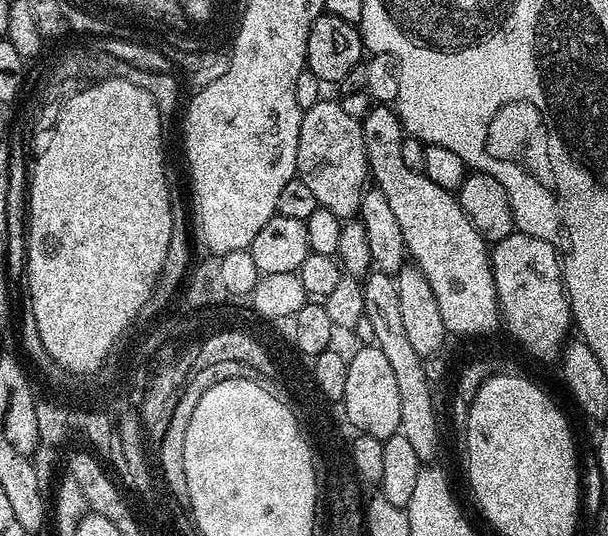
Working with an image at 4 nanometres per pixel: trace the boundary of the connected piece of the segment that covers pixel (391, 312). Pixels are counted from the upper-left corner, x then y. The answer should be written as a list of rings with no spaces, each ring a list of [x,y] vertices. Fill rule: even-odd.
[[[373,272],[363,282],[364,321],[371,324],[372,341],[387,356],[395,375],[395,385],[399,387],[400,434],[415,448],[415,456],[423,460],[433,460],[437,454],[437,410],[433,407],[434,387],[429,385],[425,371],[425,358],[415,352],[403,328],[399,309],[399,292],[394,275]]]

